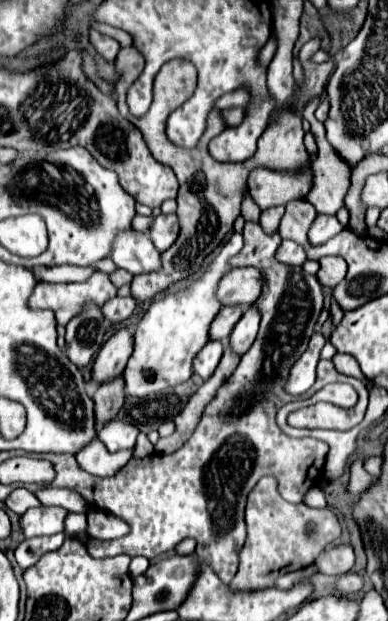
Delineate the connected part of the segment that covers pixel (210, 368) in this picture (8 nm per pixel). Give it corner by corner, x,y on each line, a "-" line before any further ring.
209,341
209,343
197,353
197,357
195,357
195,361
193,361
193,371
195,371
197,375
201,375
203,379
209,379
209,377
213,375
215,367
217,367
221,355
223,355
223,343
221,343
221,341

